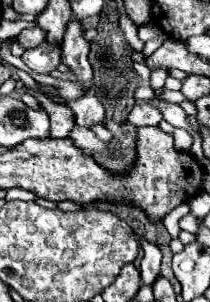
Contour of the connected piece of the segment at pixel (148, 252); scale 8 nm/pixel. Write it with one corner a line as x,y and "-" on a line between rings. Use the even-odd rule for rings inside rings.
137,238
141,248
143,248
143,258
141,258
141,280
143,284
151,286
155,282
155,278
159,276
159,266
161,266
161,250
147,242
145,238

